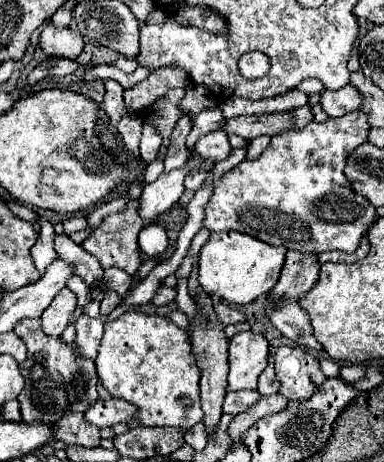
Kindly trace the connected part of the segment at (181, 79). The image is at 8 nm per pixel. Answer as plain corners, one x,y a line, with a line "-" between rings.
159,67
157,71
151,71
145,81
137,83
131,89
125,89
125,107
129,113
139,115
149,109
157,99
161,99
169,89
187,85
189,75
185,75
185,71
179,71
179,67

